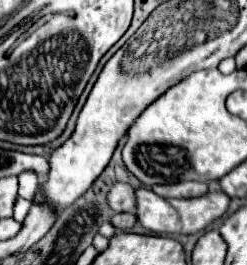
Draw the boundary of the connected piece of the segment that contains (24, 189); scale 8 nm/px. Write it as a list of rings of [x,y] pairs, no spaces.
[[[21,172],[19,174],[19,196],[33,200],[37,186],[39,186],[39,176],[35,176],[35,172]]]

